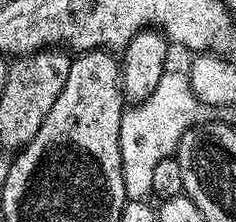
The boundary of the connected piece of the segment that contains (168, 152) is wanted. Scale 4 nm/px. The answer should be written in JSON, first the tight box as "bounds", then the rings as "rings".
{"bounds":[120,72,206,200],"rings":[[[165,72],[158,83],[158,88],[150,93],[148,99],[135,103],[131,108],[125,109],[120,125],[120,151],[122,152],[122,164],[124,165],[124,183],[129,199],[144,200],[152,193],[150,183],[154,180],[154,168],[167,158],[175,155],[182,136],[189,128],[198,122],[205,121],[206,107],[198,100],[198,96],[192,91],[192,79],[187,73],[172,74]]]}

